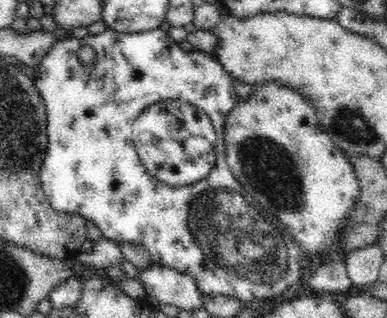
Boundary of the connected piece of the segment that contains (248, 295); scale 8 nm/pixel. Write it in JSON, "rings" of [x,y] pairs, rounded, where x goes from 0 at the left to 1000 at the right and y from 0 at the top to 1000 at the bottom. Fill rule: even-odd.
{"rings":[[[274,91],[251,110],[222,110],[217,119],[196,123],[189,113],[171,116],[163,126],[145,129],[134,142],[134,154],[119,164],[109,198],[90,214],[101,223],[98,239],[88,248],[88,277],[98,280],[98,296],[109,305],[119,336],[121,358],[121,431],[124,459],[116,494],[109,506],[103,528],[103,566],[109,569],[111,607],[121,619],[121,632],[140,657],[155,670],[196,670],[212,682],[214,692],[235,692],[258,726],[264,742],[284,758],[295,758],[300,767],[331,767],[346,764],[370,774],[377,783],[398,827],[432,836],[460,852],[475,852],[478,862],[491,862],[509,884],[509,899],[517,903],[517,915],[527,928],[592,928],[594,937],[620,937],[625,950],[656,950],[656,940],[693,943],[693,937],[708,937],[734,925],[749,899],[760,899],[765,887],[775,887],[775,868],[780,868],[783,840],[775,833],[780,824],[783,799],[773,792],[767,774],[762,774],[760,755],[752,755],[752,736],[742,736],[734,723],[718,711],[708,689],[693,682],[667,642],[659,642],[649,629],[628,585],[618,579],[615,566],[602,547],[594,547],[589,535],[587,503],[581,500],[581,472],[576,415],[579,384],[584,377],[584,358],[605,340],[610,321],[618,318],[615,296],[605,286],[605,248],[592,236],[589,223],[574,211],[574,201],[563,198],[563,189],[548,176],[548,170],[532,170],[519,160],[496,157],[478,164],[470,157],[463,132],[439,119],[429,97],[416,91],[398,91],[377,97],[375,104],[313,104],[300,94]],[[217,142],[233,142],[248,157],[251,189],[240,208],[217,214],[207,204],[207,179],[202,179],[202,157]],[[416,314],[468,314],[486,327],[501,330],[506,340],[527,349],[548,381],[556,412],[563,421],[563,472],[558,522],[553,535],[517,572],[506,579],[491,579],[491,585],[460,585],[460,591],[439,591],[429,579],[413,579],[403,560],[393,560],[362,516],[357,503],[357,484],[351,472],[341,465],[341,390],[351,384],[351,371],[393,327],[413,321]]]}

